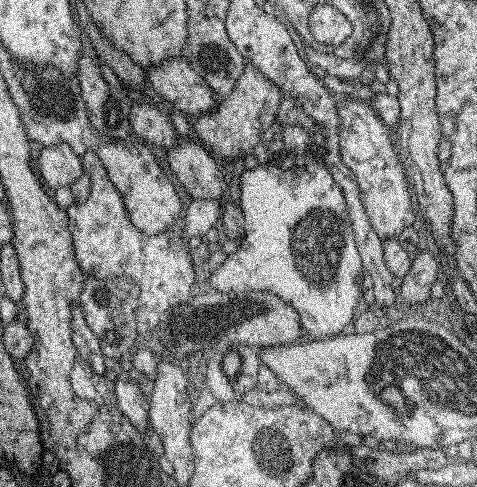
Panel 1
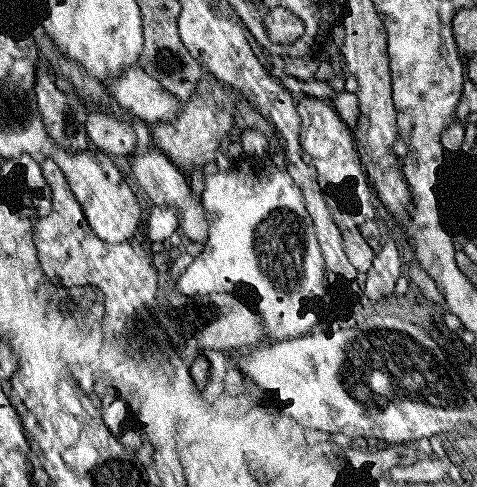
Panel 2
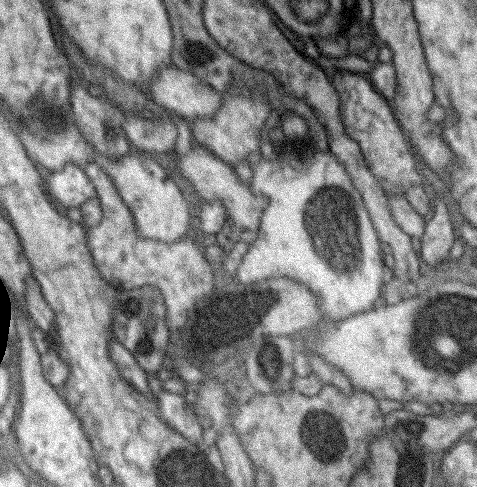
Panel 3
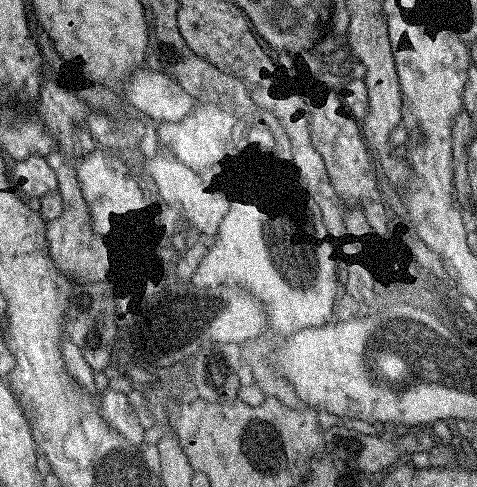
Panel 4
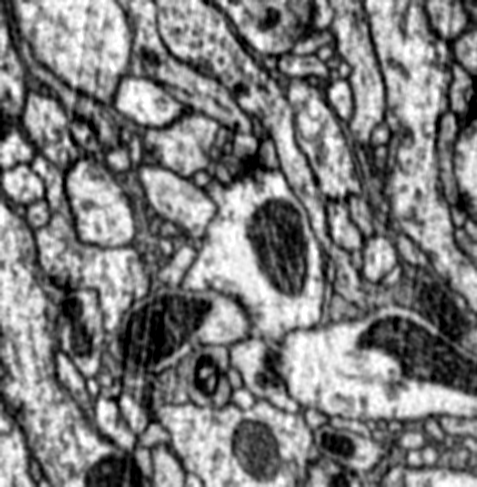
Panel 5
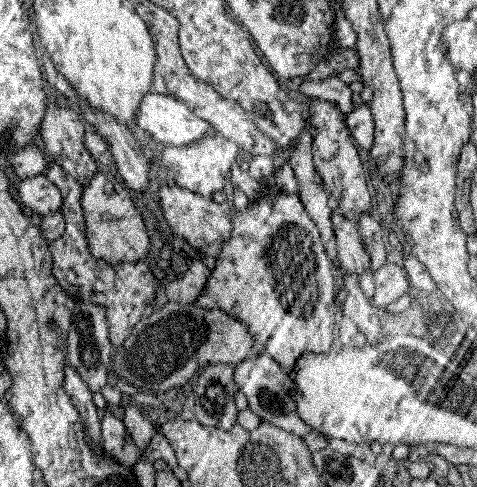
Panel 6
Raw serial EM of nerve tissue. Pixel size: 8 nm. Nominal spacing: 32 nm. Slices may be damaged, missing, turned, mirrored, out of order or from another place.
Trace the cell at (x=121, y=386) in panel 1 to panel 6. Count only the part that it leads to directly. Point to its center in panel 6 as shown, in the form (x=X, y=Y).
(x=117, y=443)

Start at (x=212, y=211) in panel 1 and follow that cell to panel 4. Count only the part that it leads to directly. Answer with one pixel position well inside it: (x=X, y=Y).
(x=171, y=218)

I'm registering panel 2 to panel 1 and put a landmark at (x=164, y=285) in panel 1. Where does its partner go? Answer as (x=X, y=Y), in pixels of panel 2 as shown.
(x=129, y=291)

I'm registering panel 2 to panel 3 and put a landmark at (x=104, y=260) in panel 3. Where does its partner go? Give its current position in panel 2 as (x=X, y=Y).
(x=49, y=254)

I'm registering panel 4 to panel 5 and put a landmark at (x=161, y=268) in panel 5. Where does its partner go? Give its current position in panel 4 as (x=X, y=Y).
(x=173, y=264)

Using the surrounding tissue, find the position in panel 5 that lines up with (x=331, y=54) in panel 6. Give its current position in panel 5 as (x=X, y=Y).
(x=309, y=31)

